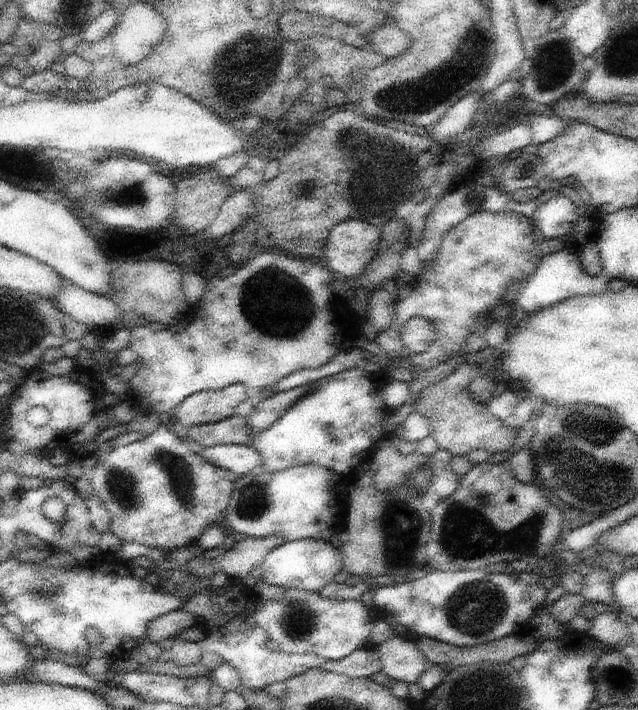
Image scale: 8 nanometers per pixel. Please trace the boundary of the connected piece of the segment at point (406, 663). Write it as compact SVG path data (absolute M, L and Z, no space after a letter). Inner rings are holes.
M398 636L375 646L382 663L382 672L394 680L408 684L417 680L428 670L427 656L414 643L414 638Z

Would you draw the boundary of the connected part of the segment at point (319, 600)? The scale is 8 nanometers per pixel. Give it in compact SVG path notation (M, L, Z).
M286 588L286 596L282 600L263 601L256 609L255 617L256 624L268 632L269 638L278 644L280 650L288 654L310 653L326 658L326 660L340 660L372 641L376 625L369 613L369 608L358 600L340 602L340 600L328 600L316 592L306 592L300 588Z

